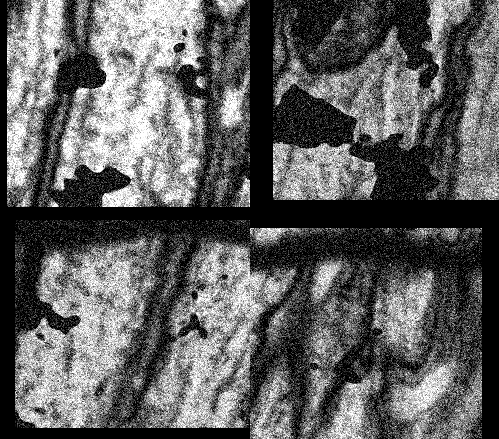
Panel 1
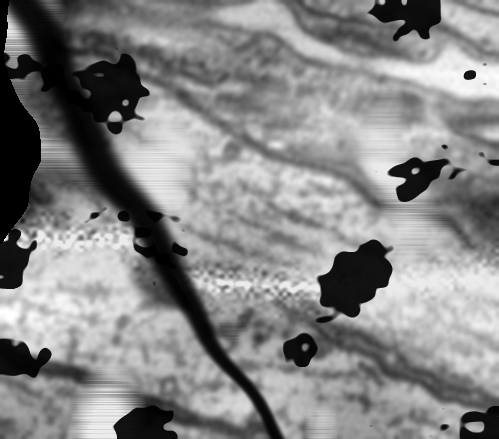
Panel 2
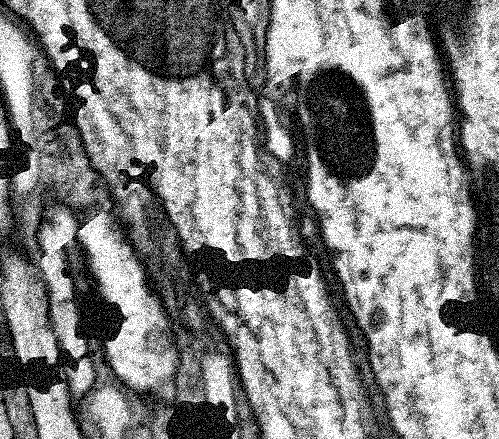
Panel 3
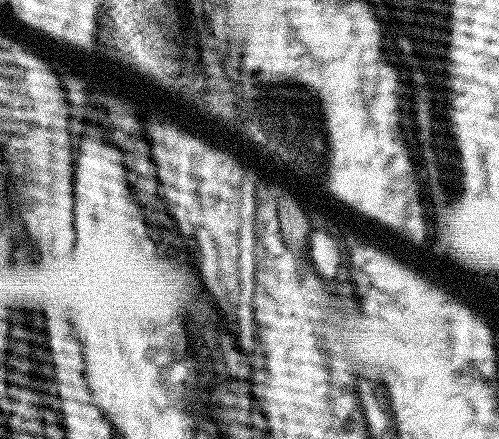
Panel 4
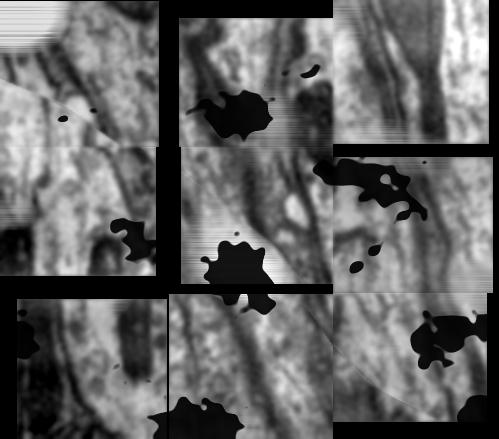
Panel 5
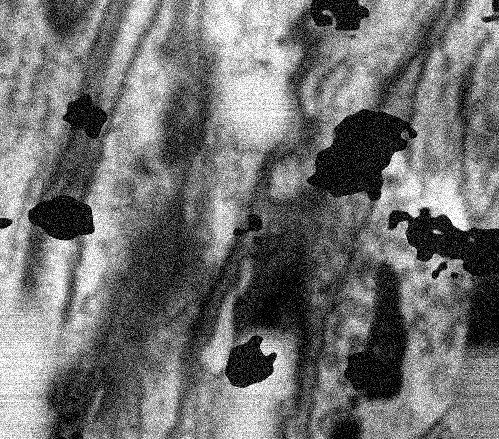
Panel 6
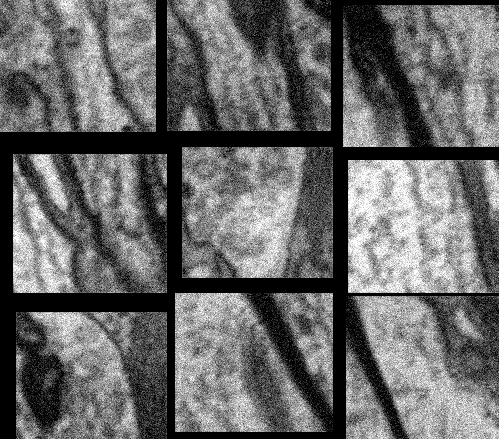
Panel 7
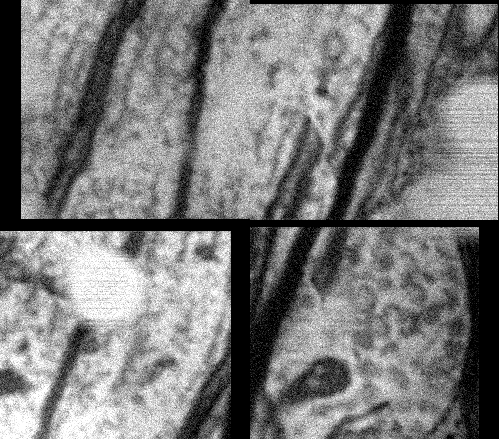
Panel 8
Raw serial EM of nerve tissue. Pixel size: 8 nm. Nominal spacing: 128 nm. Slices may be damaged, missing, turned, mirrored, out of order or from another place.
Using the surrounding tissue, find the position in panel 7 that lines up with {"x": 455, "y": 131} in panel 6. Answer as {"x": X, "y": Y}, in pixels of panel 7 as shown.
{"x": 84, "y": 10}

